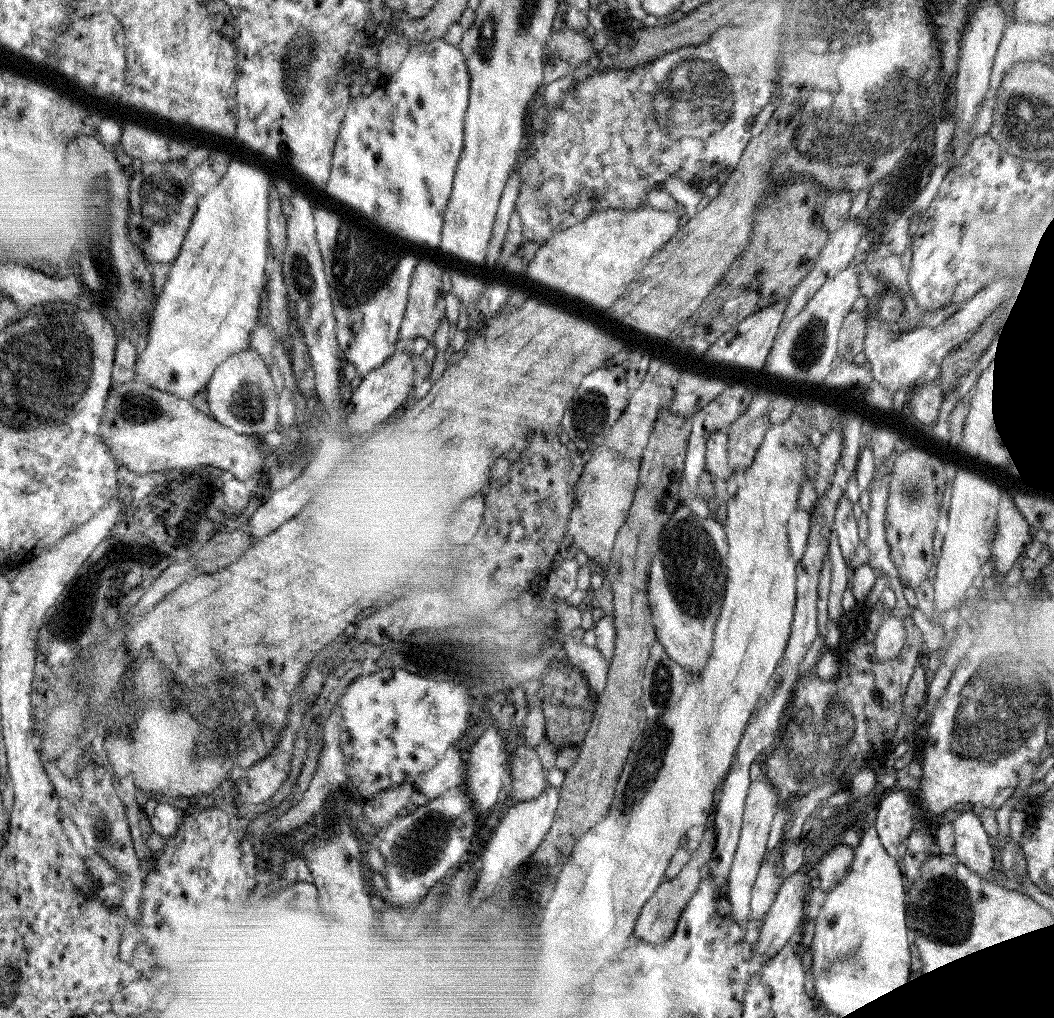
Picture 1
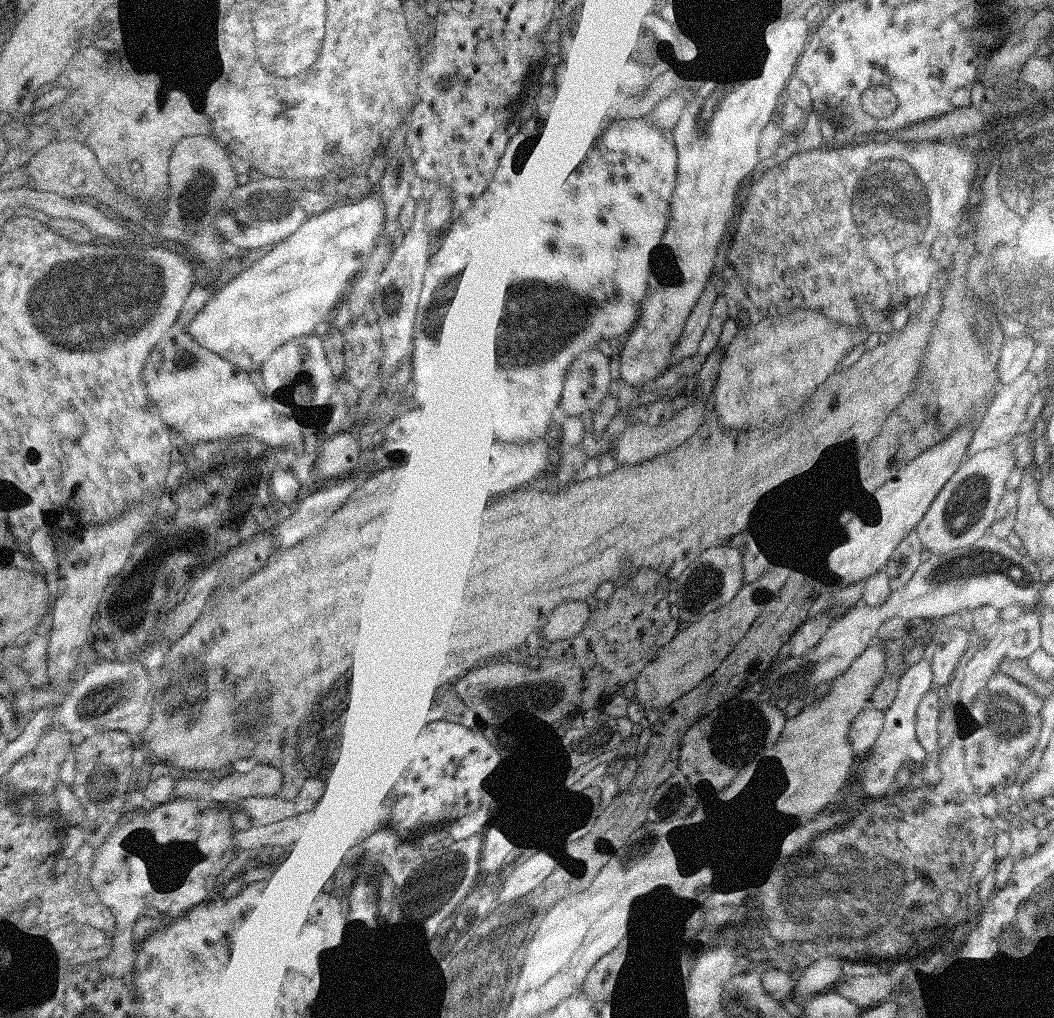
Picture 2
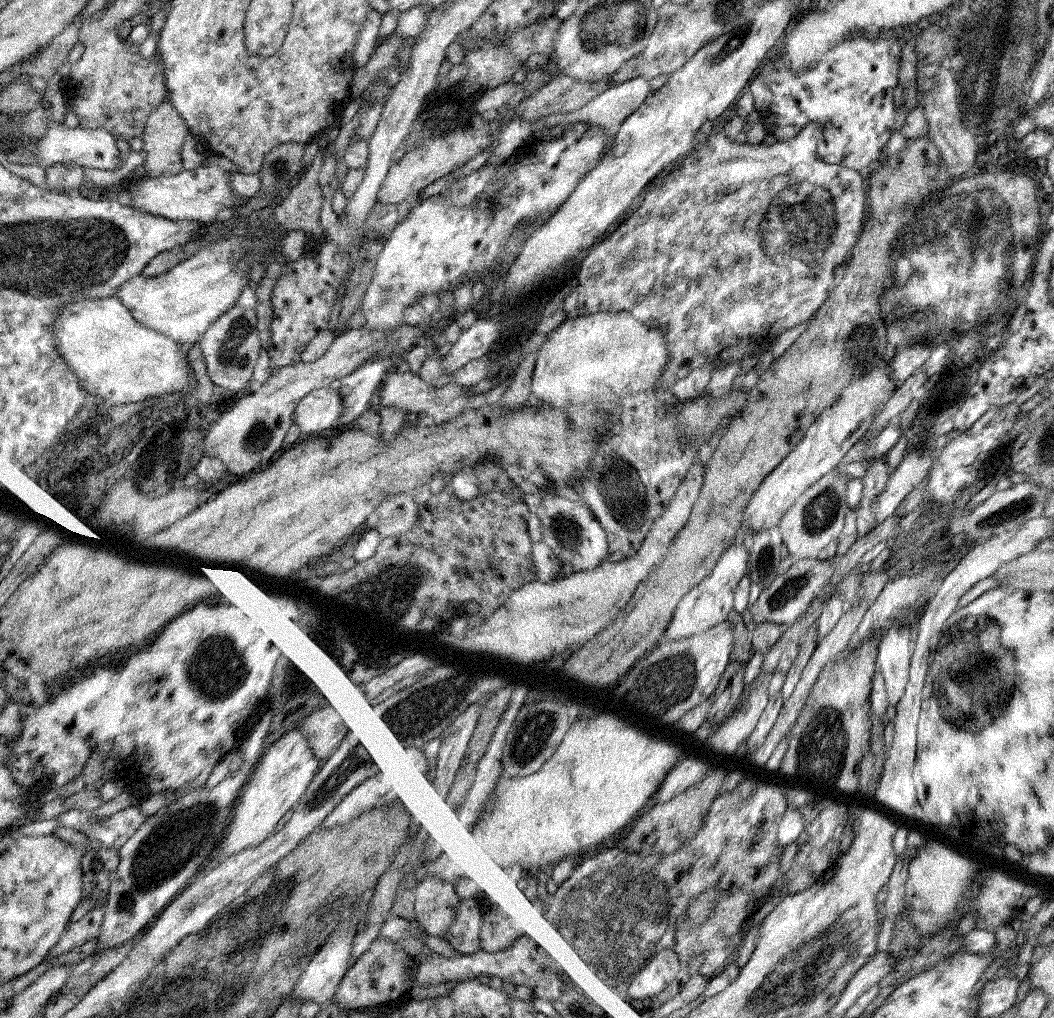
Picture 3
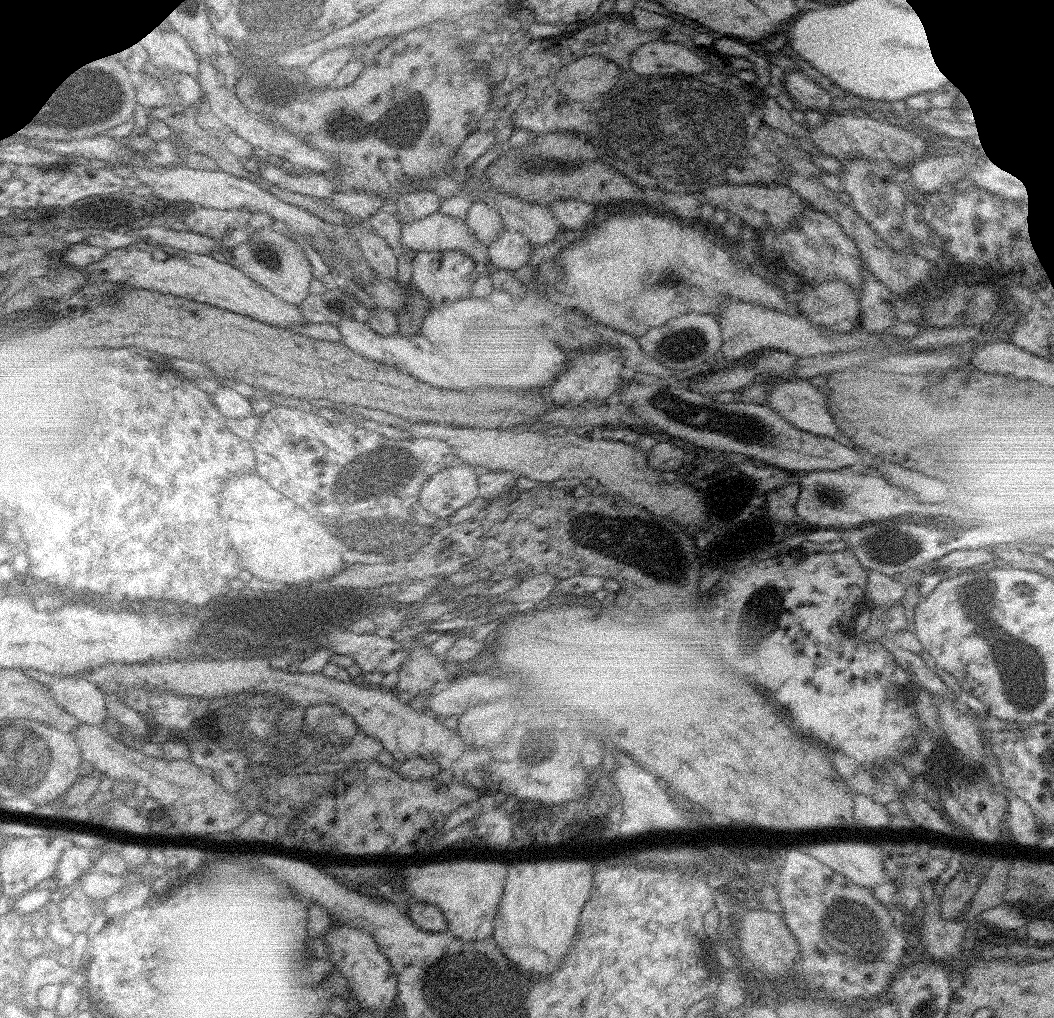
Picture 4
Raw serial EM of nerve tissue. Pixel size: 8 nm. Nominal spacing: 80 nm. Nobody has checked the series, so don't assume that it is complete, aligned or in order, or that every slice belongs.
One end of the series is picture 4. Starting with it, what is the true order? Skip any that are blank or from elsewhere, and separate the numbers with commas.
4, 3, 2, 1

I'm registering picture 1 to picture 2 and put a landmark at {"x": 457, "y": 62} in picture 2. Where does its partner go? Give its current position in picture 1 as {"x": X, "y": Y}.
{"x": 264, "y": 51}

